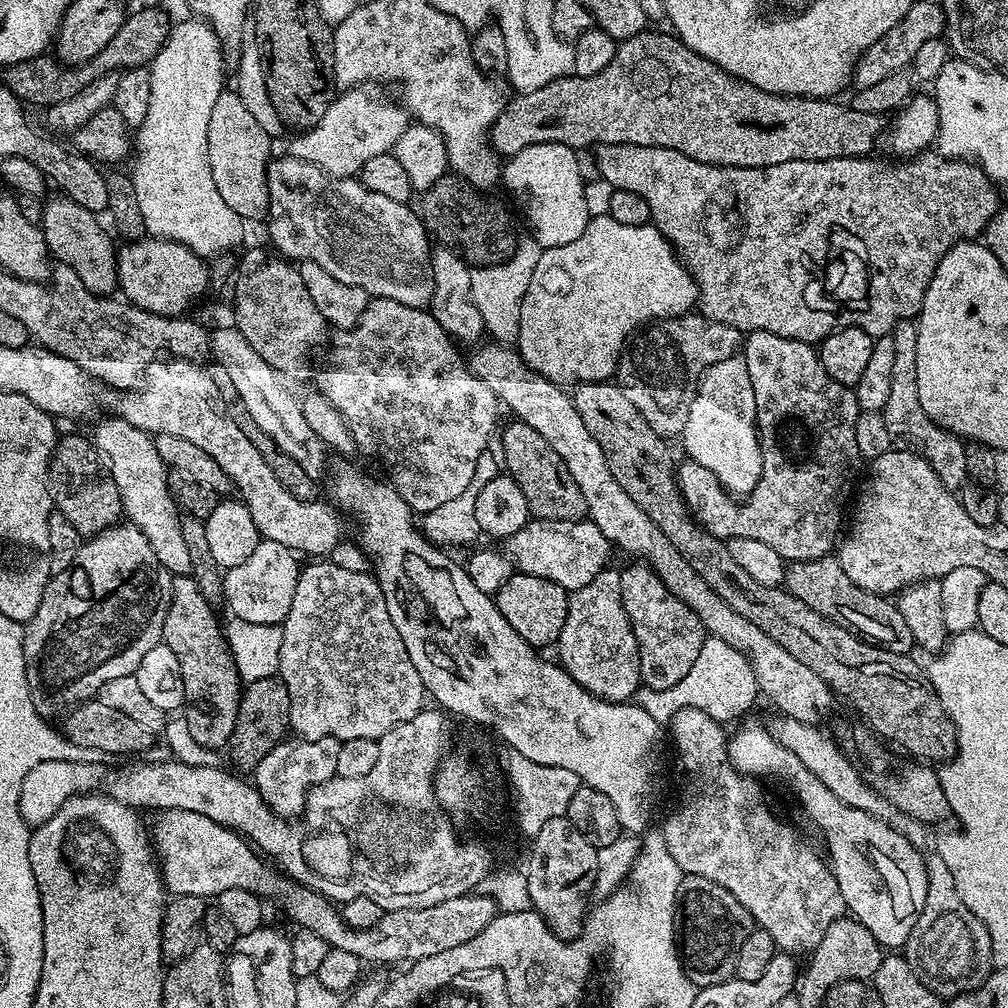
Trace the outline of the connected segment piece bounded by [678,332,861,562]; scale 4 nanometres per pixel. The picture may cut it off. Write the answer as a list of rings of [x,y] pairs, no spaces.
[[[750,332],[743,337],[742,355],[750,374],[750,386],[754,386],[756,437],[760,439],[762,454],[758,486],[754,486],[743,502],[737,502],[716,482],[710,470],[685,459],[684,465],[678,468],[680,494],[697,523],[712,537],[724,542],[737,538],[762,542],[785,562],[821,560],[837,547],[840,523],[846,520],[844,503],[848,495],[849,500],[853,495],[852,475],[861,459],[854,442],[854,426],[861,414],[856,393],[849,385],[830,379],[820,361],[819,351],[806,342],[769,332]]]

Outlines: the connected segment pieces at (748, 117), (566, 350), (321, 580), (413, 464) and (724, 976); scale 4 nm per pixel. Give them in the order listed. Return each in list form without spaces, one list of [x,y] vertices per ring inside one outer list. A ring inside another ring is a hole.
[[[645,30],[637,34],[637,36],[631,36],[629,40],[621,40],[616,45],[616,53],[614,58],[610,62],[610,66],[606,66],[606,70],[602,70],[598,74],[593,76],[577,76],[575,74],[569,74],[558,78],[554,82],[546,82],[546,86],[542,86],[538,90],[533,92],[526,92],[523,94],[516,94],[505,103],[504,110],[502,114],[497,118],[495,124],[492,125],[490,129],[490,144],[493,149],[501,157],[509,158],[518,154],[520,150],[525,150],[526,146],[534,146],[535,143],[561,143],[562,146],[568,146],[575,150],[582,150],[582,148],[589,148],[589,150],[595,149],[601,144],[637,144],[638,146],[654,146],[655,148],[665,148],[666,150],[678,150],[678,154],[686,154],[686,158],[690,158],[694,162],[706,162],[707,164],[713,164],[714,166],[722,166],[724,168],[765,168],[766,166],[778,166],[778,162],[790,162],[791,160],[829,160],[830,158],[850,158],[851,156],[868,156],[871,153],[871,148],[875,146],[876,139],[880,135],[883,137],[886,132],[886,120],[884,116],[879,116],[878,114],[862,114],[857,108],[849,106],[847,103],[835,104],[837,101],[832,98],[805,98],[803,96],[775,96],[772,92],[764,92],[761,88],[753,88],[751,86],[746,86],[744,81],[737,80],[736,77],[729,75],[728,72],[723,72],[714,62],[710,62],[706,58],[702,58],[694,50],[690,50],[685,46],[679,38],[675,35],[669,34],[667,31],[664,32],[652,32],[653,30]]]
[[[608,215],[593,216],[580,238],[566,246],[541,251],[520,307],[518,351],[533,371],[552,384],[575,386],[608,382],[616,375],[616,366],[630,334],[649,322],[687,316],[697,304],[696,283],[655,226],[651,223],[622,226],[622,222],[614,222]]]
[[[312,562],[309,568],[305,567],[301,571],[298,578],[298,586],[294,590],[294,602],[290,602],[290,614],[282,625],[284,633],[282,634],[282,650],[280,651],[280,671],[278,673],[280,680],[286,686],[286,690],[290,690],[290,728],[293,733],[301,740],[317,740],[318,738],[334,737],[335,740],[341,742],[346,740],[353,740],[354,738],[370,738],[371,740],[379,740],[390,730],[394,730],[394,726],[398,726],[402,722],[406,722],[410,718],[414,718],[414,714],[418,714],[425,707],[426,693],[424,690],[424,683],[422,678],[418,678],[418,670],[414,670],[414,662],[410,662],[410,654],[406,654],[406,646],[402,646],[402,634],[398,634],[398,629],[395,628],[394,622],[390,622],[390,610],[386,610],[386,598],[380,589],[380,583],[377,582],[375,575],[369,574],[367,571],[355,572],[352,568],[343,568],[340,564],[324,564],[328,562]]]
[[[379,298],[369,299],[355,328],[337,331],[335,335],[332,365],[321,370],[318,391],[345,419],[359,454],[377,460],[384,467],[387,483],[413,513],[438,510],[438,506],[458,498],[470,486],[478,458],[489,451],[488,439],[492,431],[493,436],[497,431],[498,401],[472,372],[469,361],[460,357],[461,349],[452,337],[438,326],[431,311]]]
[[[684,874],[676,895],[676,911],[678,955],[690,982],[702,989],[733,979],[738,946],[746,942],[754,927],[752,915],[744,909],[742,902],[738,902],[726,886],[718,886],[718,882],[710,882],[710,878]]]

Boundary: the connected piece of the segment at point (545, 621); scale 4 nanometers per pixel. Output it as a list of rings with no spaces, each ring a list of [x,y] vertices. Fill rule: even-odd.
[[[517,571],[508,577],[507,582],[496,591],[494,597],[498,610],[528,645],[537,650],[545,650],[559,641],[562,626],[566,626],[568,613],[568,589],[550,582],[546,578],[528,576],[525,572]]]

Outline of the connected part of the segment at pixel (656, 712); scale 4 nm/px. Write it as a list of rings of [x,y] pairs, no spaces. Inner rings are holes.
[[[708,638],[704,641],[694,666],[690,666],[682,682],[670,686],[670,690],[641,687],[634,700],[642,710],[646,710],[646,714],[650,714],[650,718],[654,718],[662,726],[667,725],[677,712],[682,712],[685,708],[696,708],[708,713],[710,718],[729,722],[735,716],[742,715],[758,700],[758,689],[751,660],[743,652],[734,650],[734,646],[726,646],[726,642]]]

